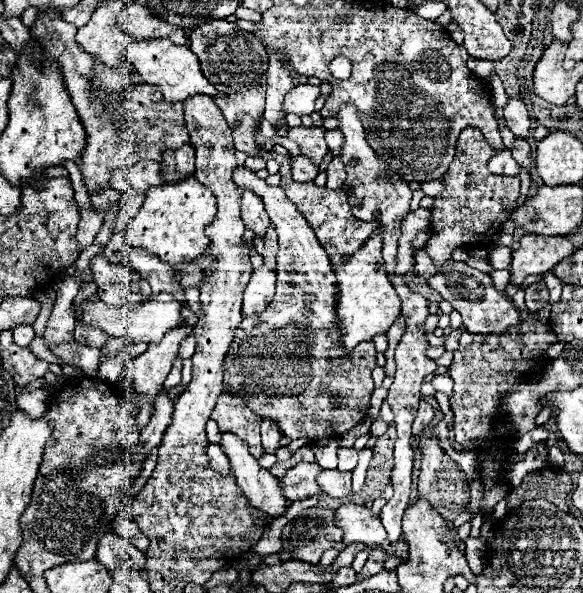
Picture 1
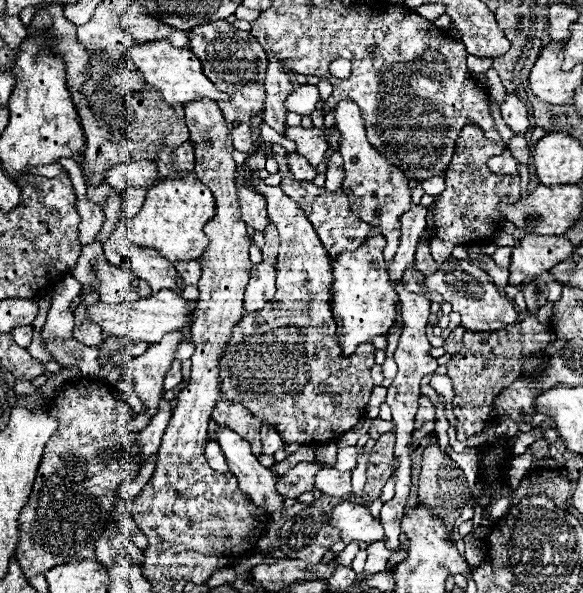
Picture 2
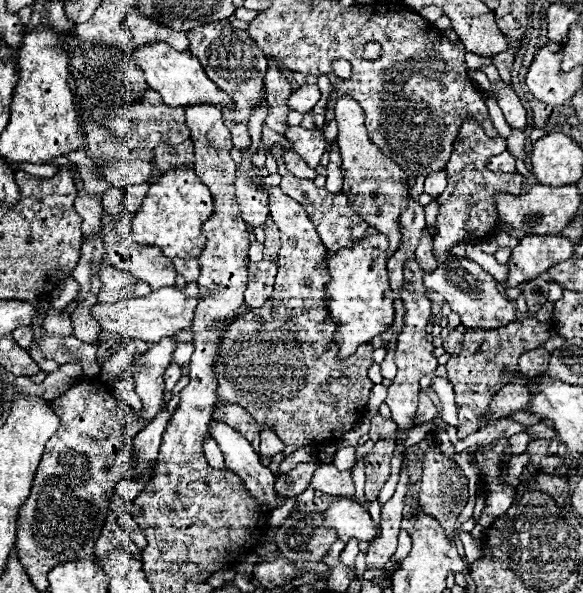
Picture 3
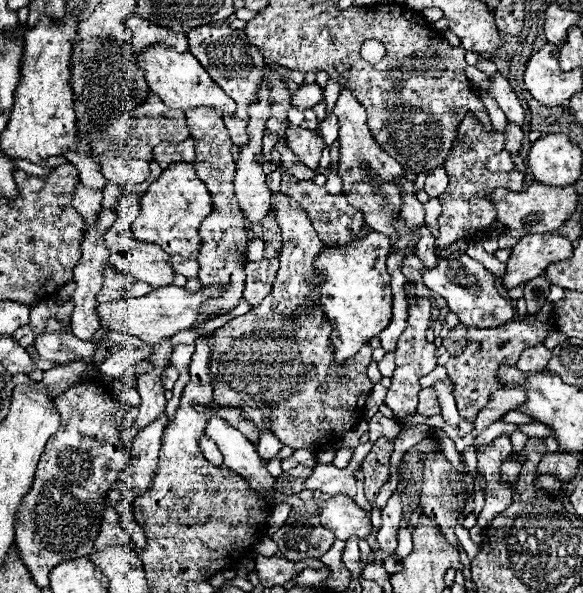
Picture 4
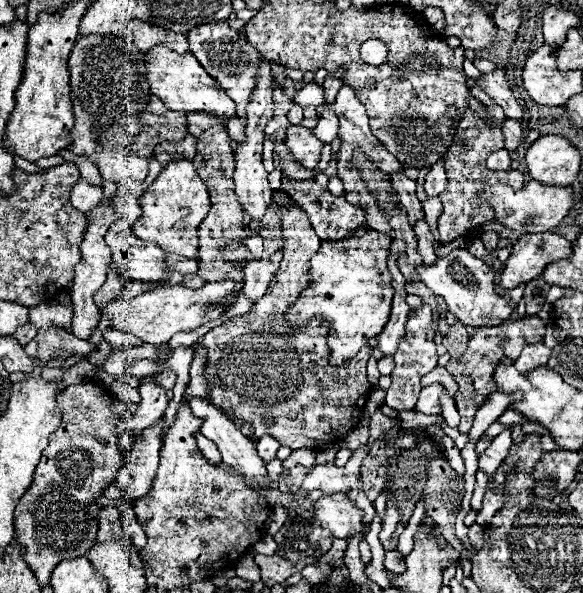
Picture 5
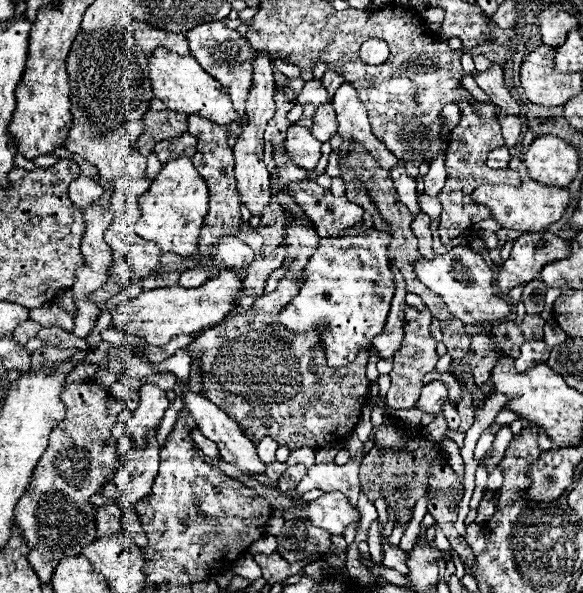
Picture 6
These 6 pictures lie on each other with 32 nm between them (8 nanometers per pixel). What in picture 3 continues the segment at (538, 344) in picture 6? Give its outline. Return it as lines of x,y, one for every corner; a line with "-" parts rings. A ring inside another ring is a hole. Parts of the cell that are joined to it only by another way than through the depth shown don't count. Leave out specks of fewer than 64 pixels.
544,348
530,350
530,352
520,356
520,372
528,378
544,374
546,366
548,366
548,360
550,360
550,352
546,352

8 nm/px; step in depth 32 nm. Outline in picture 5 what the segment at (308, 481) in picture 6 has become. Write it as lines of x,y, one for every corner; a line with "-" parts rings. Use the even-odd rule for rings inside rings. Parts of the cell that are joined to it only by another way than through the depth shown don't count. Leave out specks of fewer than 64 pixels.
366,444
361,445
344,468
336,468
334,464
312,466
310,474
302,482
302,490
322,490
326,494
342,492
352,500
356,500
354,496
359,492
360,462
362,462
360,457
366,457
368,452
369,447

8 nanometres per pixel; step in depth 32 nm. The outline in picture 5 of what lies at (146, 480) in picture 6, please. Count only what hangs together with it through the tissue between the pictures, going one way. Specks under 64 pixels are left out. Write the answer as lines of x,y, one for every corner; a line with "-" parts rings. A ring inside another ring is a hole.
164,418
146,428
136,438
134,448
128,452
128,460
116,478
118,486
130,494
128,498
124,498
130,504
150,490
150,484
156,476
158,452
162,448
162,424

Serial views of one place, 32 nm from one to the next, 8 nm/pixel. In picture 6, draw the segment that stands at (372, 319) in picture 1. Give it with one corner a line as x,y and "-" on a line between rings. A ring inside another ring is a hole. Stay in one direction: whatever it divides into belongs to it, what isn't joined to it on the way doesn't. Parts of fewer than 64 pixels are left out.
376,230
342,238
322,238
320,246
308,260
306,280
302,282
300,294
280,312
280,324
294,334
308,332
314,324
326,328
322,340
328,366
332,368
350,364
356,354
362,348
368,348
370,340
384,330
394,296
394,282
386,254
388,246
390,234

